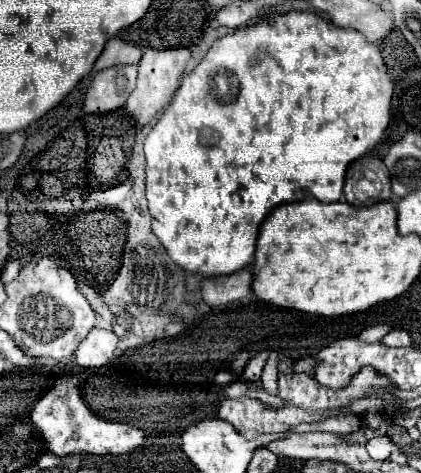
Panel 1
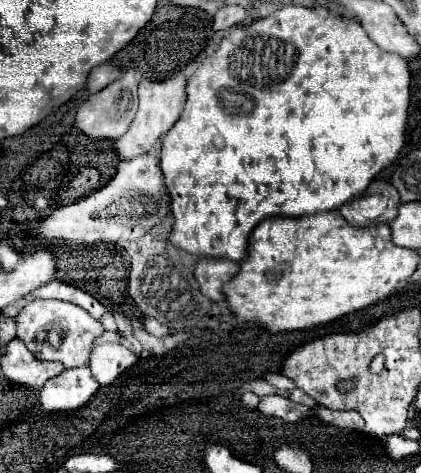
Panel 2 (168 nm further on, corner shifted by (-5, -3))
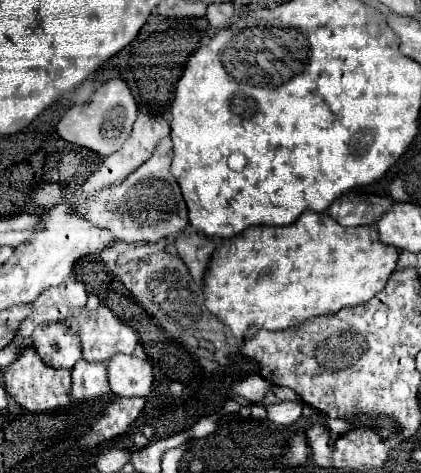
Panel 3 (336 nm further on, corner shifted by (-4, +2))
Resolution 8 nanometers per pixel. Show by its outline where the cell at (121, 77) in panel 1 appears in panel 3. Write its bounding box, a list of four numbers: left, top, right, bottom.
[56,78,138,156]

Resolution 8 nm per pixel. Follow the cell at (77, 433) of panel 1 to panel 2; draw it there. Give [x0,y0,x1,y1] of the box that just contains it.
[39,365,99,411]

